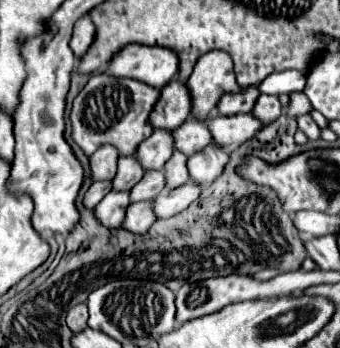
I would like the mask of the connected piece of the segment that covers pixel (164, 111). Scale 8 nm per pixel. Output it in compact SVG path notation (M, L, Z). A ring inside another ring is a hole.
M169 82L165 88L161 88L161 96L151 112L149 124L155 130L169 130L173 132L189 118L189 94L187 86L179 82Z

